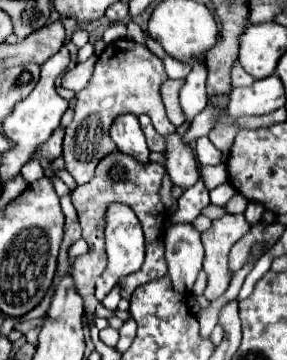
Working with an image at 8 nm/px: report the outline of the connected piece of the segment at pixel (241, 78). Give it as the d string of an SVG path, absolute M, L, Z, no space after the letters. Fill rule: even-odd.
M236 60L234 62L234 66L232 66L232 88L238 88L238 86L248 86L248 84L252 84L254 82L254 78L250 76L250 74L246 74L244 72L244 68L240 66L240 62Z

